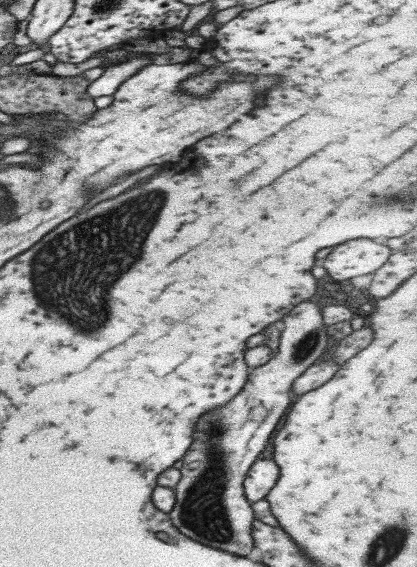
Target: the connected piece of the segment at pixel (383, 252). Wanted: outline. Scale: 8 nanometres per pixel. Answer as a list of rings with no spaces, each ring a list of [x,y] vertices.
[[[352,240],[336,246],[324,260],[322,268],[333,280],[349,280],[351,278],[373,274],[380,269],[391,255],[393,247],[382,240]]]

